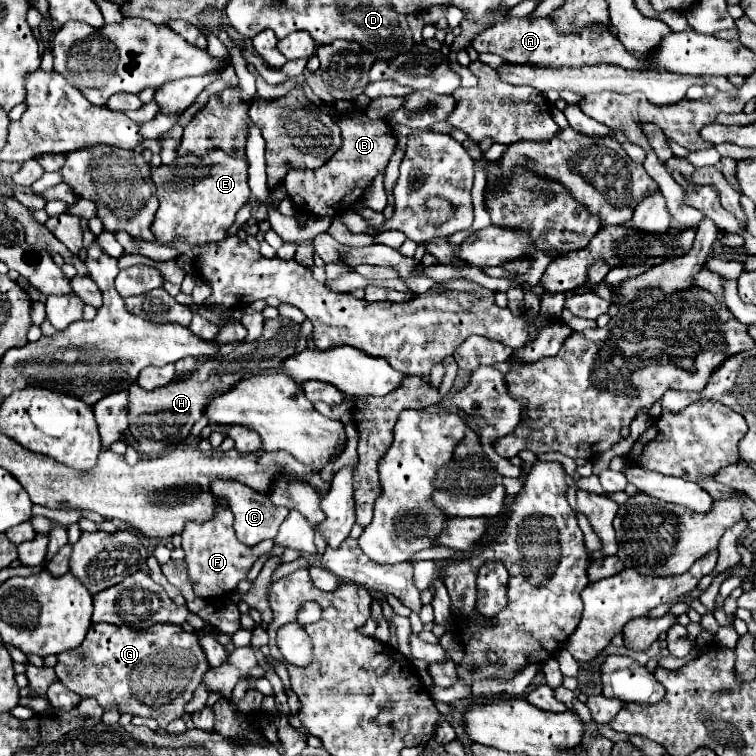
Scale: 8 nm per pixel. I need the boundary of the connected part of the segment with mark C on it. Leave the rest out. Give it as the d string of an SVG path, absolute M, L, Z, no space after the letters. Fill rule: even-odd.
M214 481L212 483L212 493L228 503L230 511L234 513L236 537L244 545L256 545L264 539L274 539L276 533L278 533L278 527L284 521L284 517L288 517L288 509L272 505L272 501L268 501L266 495L260 495L254 489L250 489L246 485L240 485L238 481Z

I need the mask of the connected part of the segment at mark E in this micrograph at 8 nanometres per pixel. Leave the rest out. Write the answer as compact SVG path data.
M212 149L212 153L200 159L196 167L154 167L152 179L158 185L156 197L160 201L152 223L152 233L162 245L174 239L184 241L188 245L206 245L222 241L226 237L226 229L234 223L238 209L252 195L246 183L248 163L244 159L230 157L218 149Z

